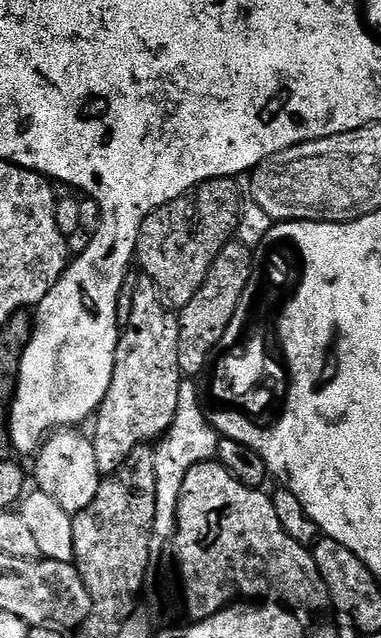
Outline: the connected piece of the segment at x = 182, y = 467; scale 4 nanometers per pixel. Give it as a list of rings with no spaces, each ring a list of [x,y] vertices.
[[[181,384],[178,391],[178,411],[174,415],[174,423],[168,428],[167,433],[159,438],[158,444],[155,446],[155,448],[157,447],[156,458],[154,458],[156,487],[160,491],[164,491],[164,489],[180,490],[190,467],[203,461],[213,460],[220,442],[217,430],[208,424],[208,417],[204,414],[201,394],[198,389],[196,393],[196,389],[192,385],[195,384]]]

